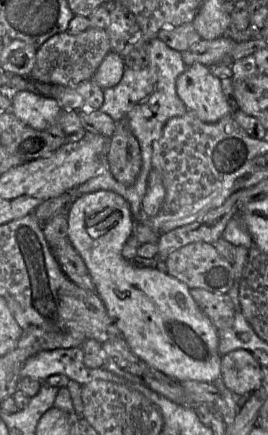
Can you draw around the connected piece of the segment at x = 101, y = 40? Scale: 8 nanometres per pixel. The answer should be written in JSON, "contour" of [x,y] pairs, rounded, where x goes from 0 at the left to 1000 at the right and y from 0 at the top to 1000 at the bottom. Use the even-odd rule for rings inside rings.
{"contour":[[[332,62],[295,78],[265,78],[254,71],[205,78],[138,113],[112,179],[153,191],[280,198],[340,184],[410,117],[407,80],[388,67]]]}

